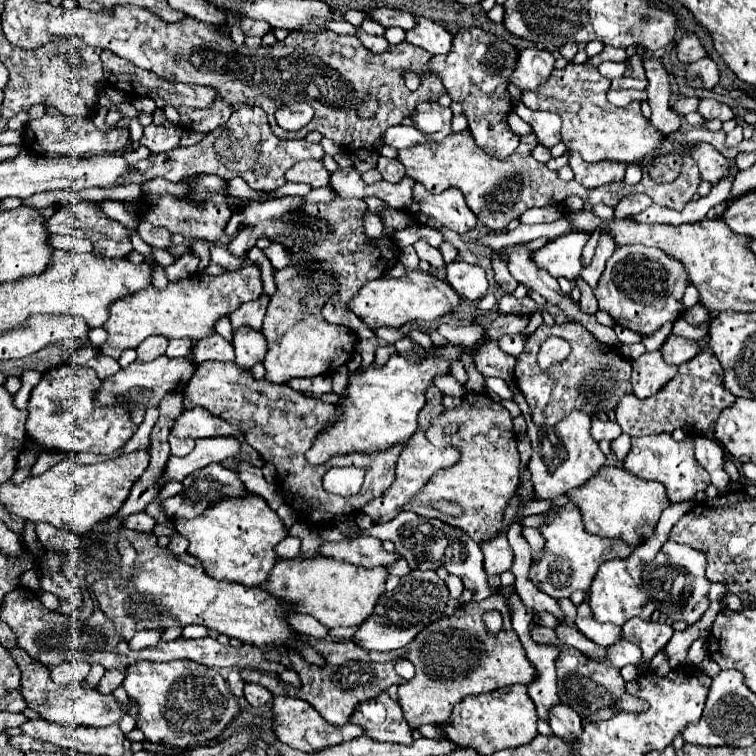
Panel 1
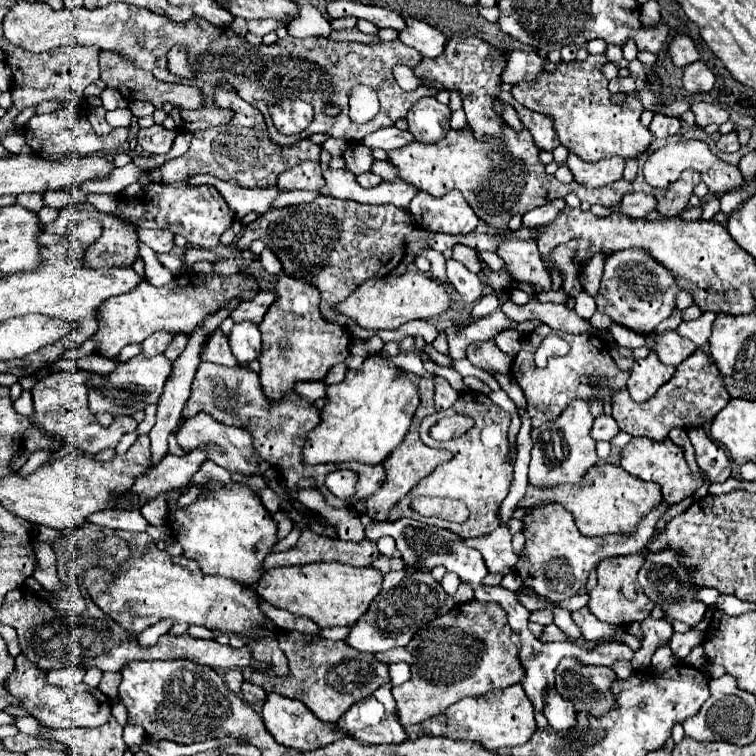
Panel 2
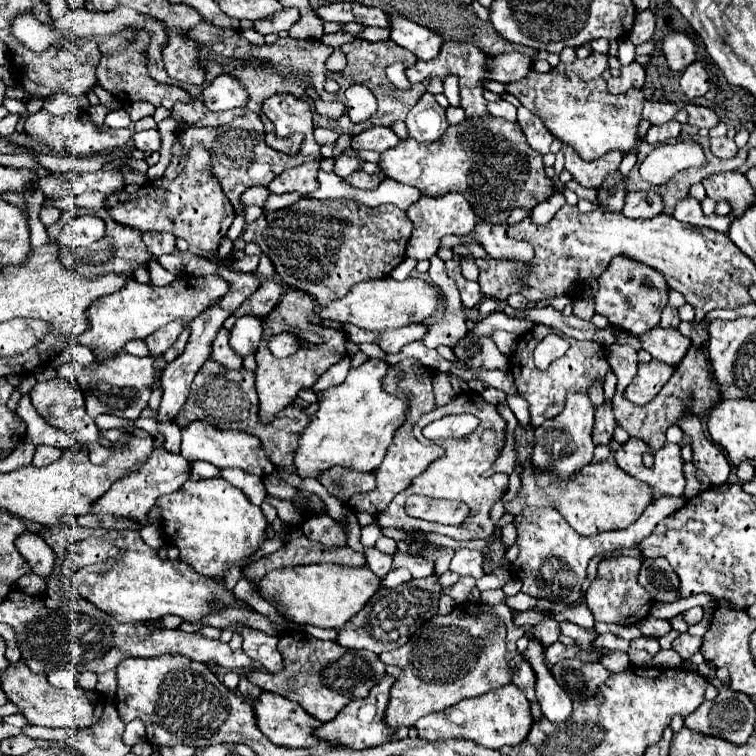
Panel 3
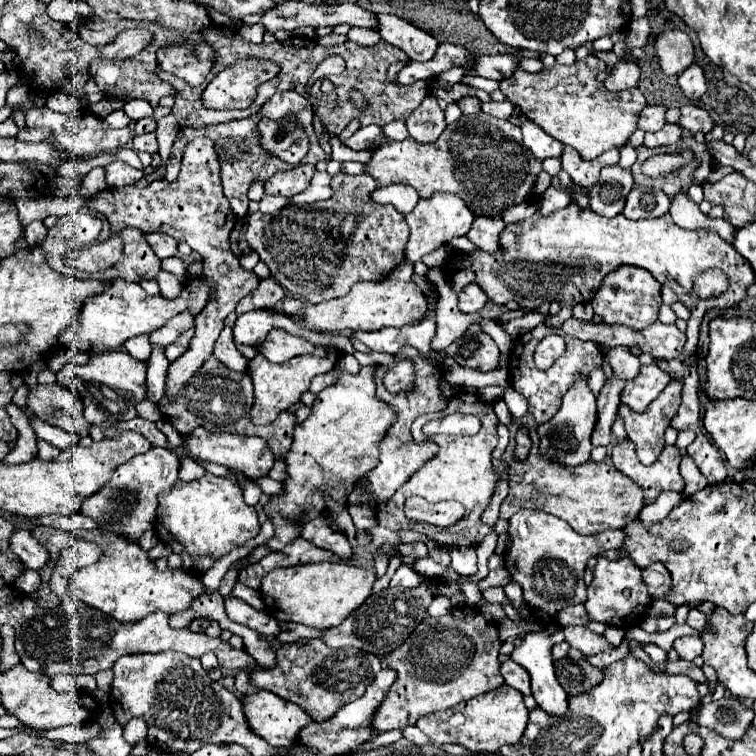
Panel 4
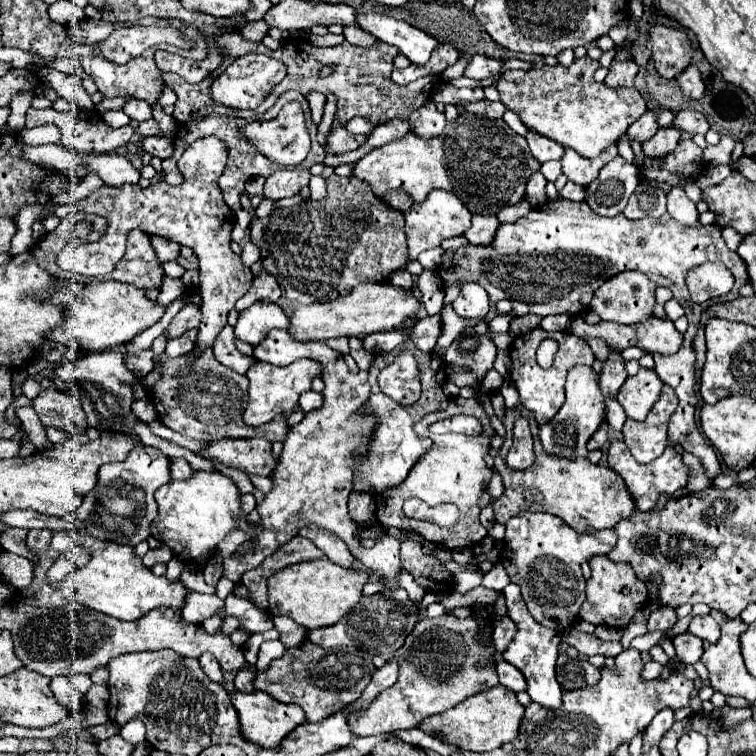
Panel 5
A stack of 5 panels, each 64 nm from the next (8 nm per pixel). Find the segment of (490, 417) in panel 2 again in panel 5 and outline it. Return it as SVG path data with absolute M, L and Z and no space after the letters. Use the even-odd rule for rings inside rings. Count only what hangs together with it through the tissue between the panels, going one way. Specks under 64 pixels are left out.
M456 396L456 398L450 398L448 406L444 410L438 410L434 414L428 414L424 416L420 422L414 424L416 432L420 436L430 436L434 440L434 446L432 450L428 452L428 456L422 456L420 462L416 464L416 468L412 468L412 472L408 474L408 478L404 480L404 484L392 488L392 492L384 494L384 496L378 496L378 510L376 510L376 518L380 524L384 526L396 526L396 528L410 528L410 520L404 518L402 514L402 502L410 496L416 496L428 504L442 504L442 502L452 502L460 508L460 520L448 528L448 530L434 530L432 526L428 526L428 532L422 532L424 538L428 538L430 542L438 544L438 546L444 546L444 548L450 548L450 550L458 550L458 548L472 548L476 544L482 542L482 538L488 534L488 530L480 524L478 516L480 516L480 496L484 494L482 490L486 488L486 484L490 482L492 478L492 470L486 466L486 460L484 456L488 454L488 450L492 448L490 446L490 440L494 436L494 428L490 424L490 416L488 412L484 410L484 406L476 400L476 398L462 398L462 396ZM454 414L470 414L470 416L476 416L480 422L482 422L482 434L478 436L434 436L434 434L428 434L420 424L432 424L436 420L442 420L442 418L448 418L448 416L454 416Z

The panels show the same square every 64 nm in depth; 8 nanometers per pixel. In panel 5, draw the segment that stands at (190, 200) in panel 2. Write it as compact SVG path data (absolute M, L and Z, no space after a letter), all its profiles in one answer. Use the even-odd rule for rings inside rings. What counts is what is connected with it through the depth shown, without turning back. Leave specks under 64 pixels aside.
M206 136L192 142L180 162L180 172L184 178L184 186L170 186L166 182L154 182L148 188L140 184L124 184L124 186L102 186L92 192L88 198L76 204L76 210L100 214L108 220L106 234L92 244L82 246L66 246L58 254L58 264L74 274L90 276L90 278L106 278L116 263L124 255L124 238L128 230L140 228L146 234L158 234L182 246L194 250L200 260L200 296L202 296L202 320L198 326L198 338L194 352L202 354L208 346L214 344L220 330L226 326L226 316L234 308L236 300L242 298L254 282L254 274L246 268L238 254L230 248L230 234L234 226L234 212L222 198L218 188L218 178L224 172L226 164L226 146L216 136Z

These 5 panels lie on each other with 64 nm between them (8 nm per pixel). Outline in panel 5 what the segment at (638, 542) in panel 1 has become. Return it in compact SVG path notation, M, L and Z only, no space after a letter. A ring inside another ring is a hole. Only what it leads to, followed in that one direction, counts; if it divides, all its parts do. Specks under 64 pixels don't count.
M524 410L524 416L530 422L532 438L534 438L534 454L536 460L526 470L512 470L504 454L494 458L496 470L504 480L504 494L496 500L496 522L506 524L512 516L522 510L530 512L548 512L562 518L580 534L590 534L602 528L614 528L620 520L632 516L636 512L636 500L628 492L626 482L612 468L602 464L592 464L590 460L574 460L568 462L564 458L554 458L542 452L542 444L538 440L538 424L530 410Z

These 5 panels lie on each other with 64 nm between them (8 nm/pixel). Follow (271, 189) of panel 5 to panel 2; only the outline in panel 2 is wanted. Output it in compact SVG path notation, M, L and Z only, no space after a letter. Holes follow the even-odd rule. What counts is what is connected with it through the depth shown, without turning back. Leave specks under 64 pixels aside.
M306 160L296 164L294 168L280 174L278 188L282 190L320 190L324 186L324 176L320 172L320 164Z

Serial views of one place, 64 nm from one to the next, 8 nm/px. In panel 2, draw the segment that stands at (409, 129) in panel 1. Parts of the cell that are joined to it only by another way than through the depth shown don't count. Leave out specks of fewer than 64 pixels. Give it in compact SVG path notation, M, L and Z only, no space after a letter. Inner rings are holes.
M388 126L388 128L380 128L380 132L374 132L372 136L366 136L362 140L362 144L370 146L370 148L384 148L384 150L396 150L402 148L406 144L412 144L416 138L410 130L400 130L396 126Z

